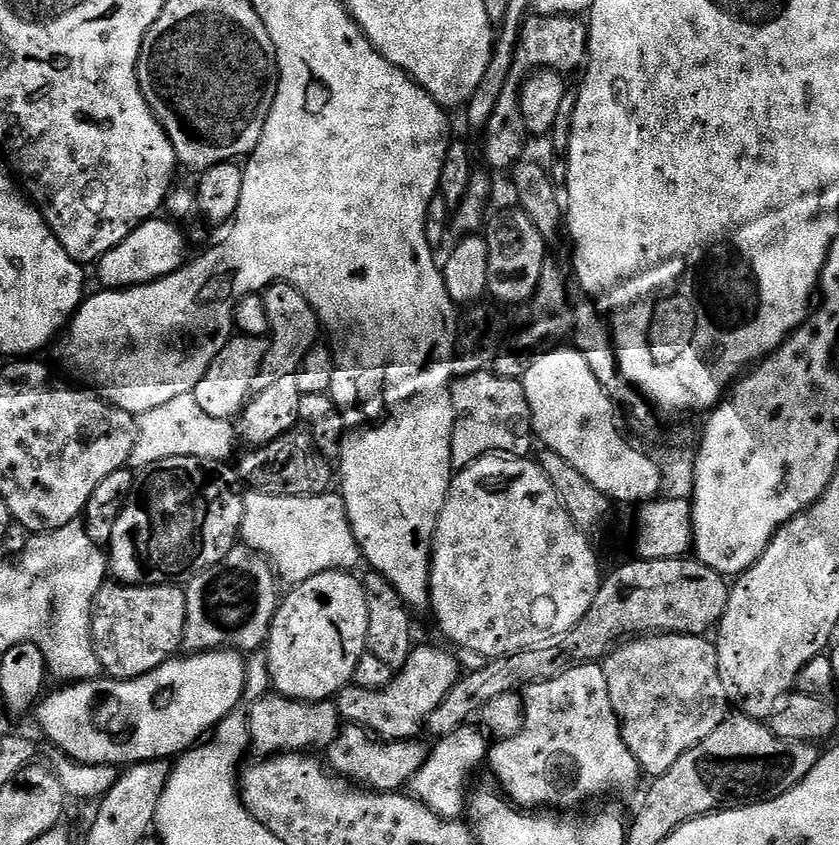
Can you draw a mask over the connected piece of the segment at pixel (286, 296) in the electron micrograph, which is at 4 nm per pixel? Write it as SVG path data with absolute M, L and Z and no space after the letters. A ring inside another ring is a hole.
M278 282L271 284L262 293L266 314L268 315L268 349L266 358L262 358L262 366L258 366L258 378L254 378L253 393L260 393L269 389L274 382L287 378L289 374L296 374L302 366L302 358L312 348L317 347L319 336L322 336L322 325L314 306L293 284Z

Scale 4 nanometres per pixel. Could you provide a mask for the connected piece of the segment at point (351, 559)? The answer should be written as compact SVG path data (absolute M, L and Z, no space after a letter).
M245 491L239 539L243 543L245 540L251 551L267 558L277 577L288 586L301 584L323 572L355 569L355 564L362 560L360 544L354 538L352 523L346 514L344 497L339 494L275 496Z

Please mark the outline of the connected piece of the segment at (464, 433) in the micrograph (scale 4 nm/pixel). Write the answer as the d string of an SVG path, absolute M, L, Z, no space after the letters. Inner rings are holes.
M495 370L459 377L452 385L452 401L456 411L456 421L450 442L452 467L459 470L470 467L476 460L493 454L527 457L534 444L530 404L526 398L526 390L520 380L511 380L500 376Z

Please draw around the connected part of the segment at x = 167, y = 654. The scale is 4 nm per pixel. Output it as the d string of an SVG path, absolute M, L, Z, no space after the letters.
M119 582L105 583L92 609L92 644L96 648L98 662L101 669L113 680L133 680L142 674L150 674L158 666L165 664L167 660L173 659L181 651L184 643L184 631L186 630L186 591L183 587L174 584L149 584L147 586L133 586Z

